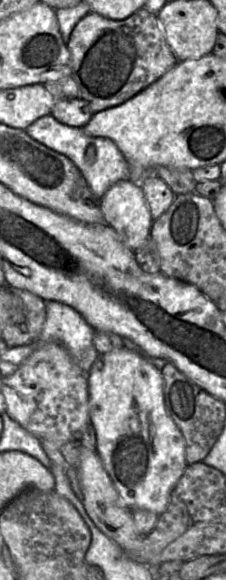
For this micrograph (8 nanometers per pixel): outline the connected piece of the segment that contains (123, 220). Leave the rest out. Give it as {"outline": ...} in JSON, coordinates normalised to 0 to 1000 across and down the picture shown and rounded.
{"outline":[[[575,309],[500,317],[442,343],[460,384],[496,391],[580,431],[606,431],[655,409],[677,383],[633,326]]]}

